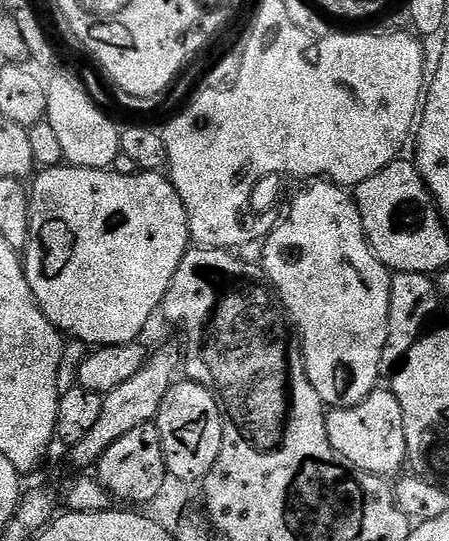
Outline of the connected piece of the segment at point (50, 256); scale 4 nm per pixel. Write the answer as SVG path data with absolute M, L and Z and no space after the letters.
M45 168L35 173L28 200L30 238L22 263L42 314L65 337L85 346L137 343L152 315L161 311L174 274L190 247L188 211L171 179L163 171L138 171L127 176L106 168Z

